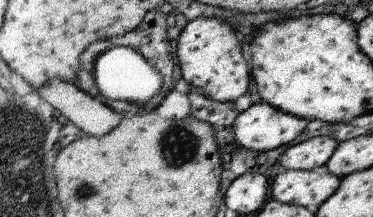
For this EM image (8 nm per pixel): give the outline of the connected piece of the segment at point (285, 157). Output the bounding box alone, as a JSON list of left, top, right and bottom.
[278,137,339,171]

